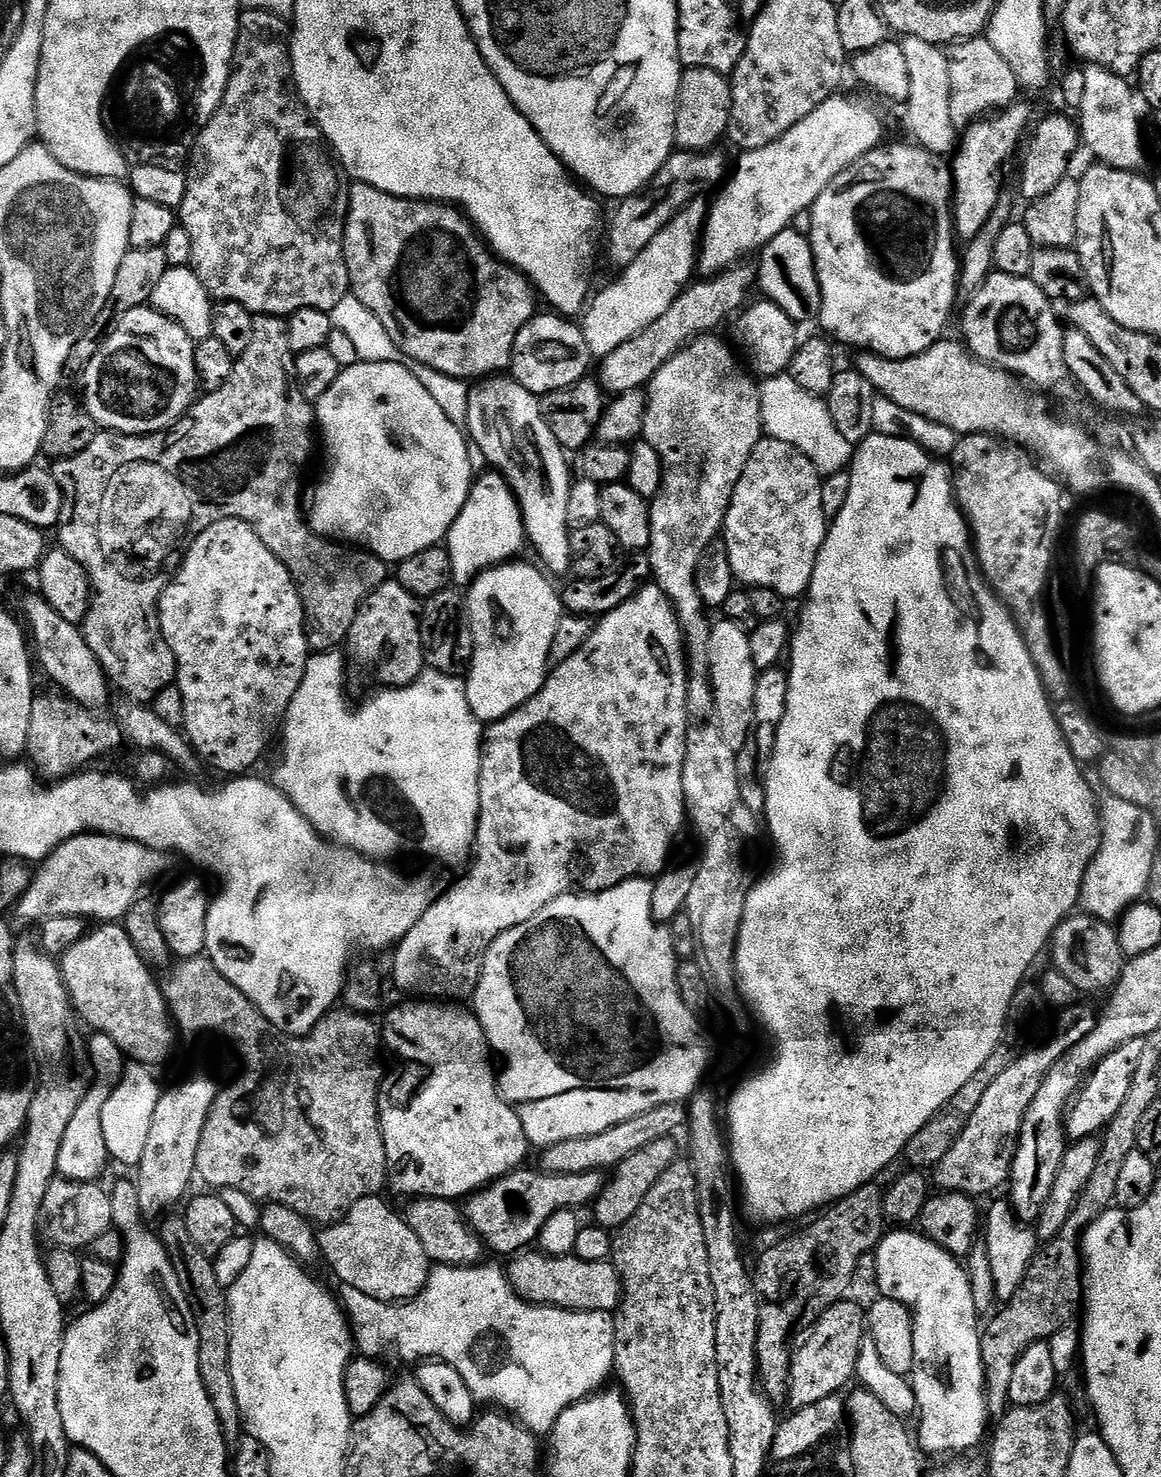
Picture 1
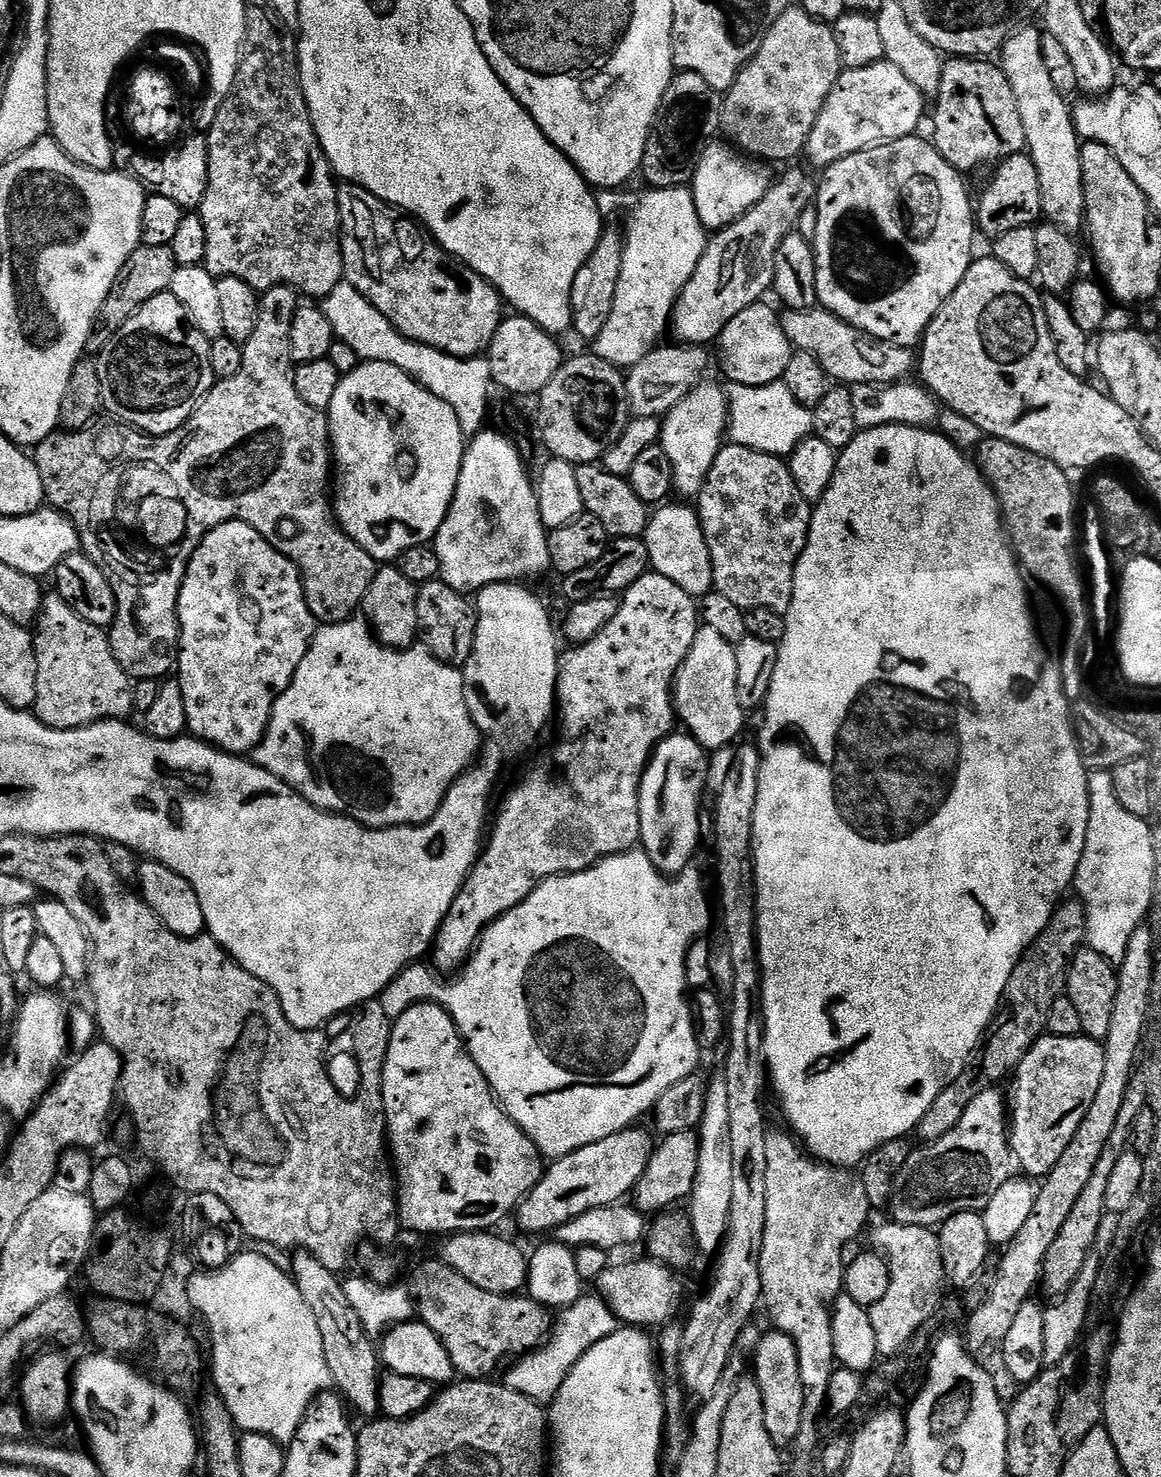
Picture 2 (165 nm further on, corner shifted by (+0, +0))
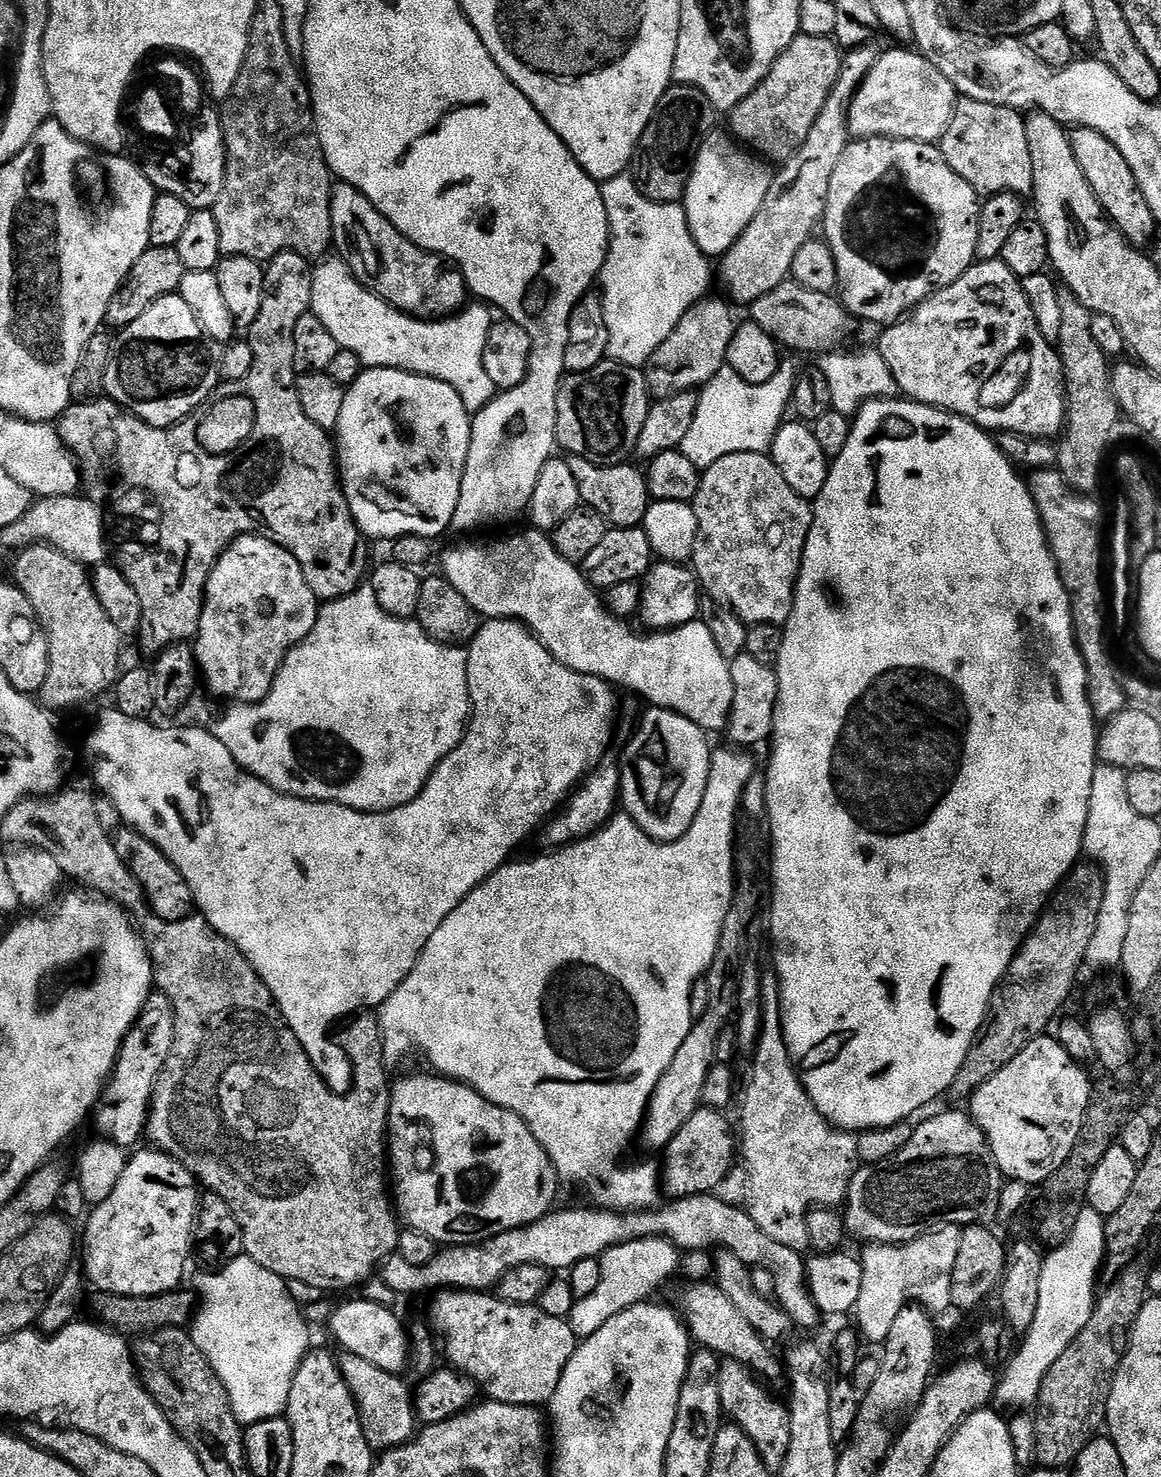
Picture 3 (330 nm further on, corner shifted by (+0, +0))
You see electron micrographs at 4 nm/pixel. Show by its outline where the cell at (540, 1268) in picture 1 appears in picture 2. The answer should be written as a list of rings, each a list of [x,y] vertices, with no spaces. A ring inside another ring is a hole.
[[[643,1259],[628,1260],[625,1264],[609,1263],[608,1269],[600,1275],[598,1295],[608,1303],[621,1325],[652,1330],[671,1321],[668,1319],[684,1300],[684,1284],[676,1277],[679,1275],[660,1260]]]

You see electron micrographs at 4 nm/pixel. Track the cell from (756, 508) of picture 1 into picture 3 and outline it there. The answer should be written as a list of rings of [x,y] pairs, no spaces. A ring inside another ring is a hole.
[[[735,452],[711,466],[703,469],[700,485],[698,486],[695,499],[691,501],[694,514],[697,515],[697,536],[693,544],[691,567],[694,569],[700,587],[705,593],[708,592],[724,608],[729,608],[740,620],[745,620],[745,625],[753,624],[779,624],[781,626],[788,623],[794,598],[796,597],[796,579],[800,577],[800,563],[806,550],[806,542],[810,534],[812,525],[812,504],[790,488],[786,478],[782,476],[781,470],[772,460],[771,455],[763,452]]]

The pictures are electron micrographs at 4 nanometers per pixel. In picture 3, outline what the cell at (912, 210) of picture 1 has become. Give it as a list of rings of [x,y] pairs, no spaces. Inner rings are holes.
[[[888,134],[851,141],[847,150],[842,154],[842,158],[838,158],[838,167],[834,169],[834,178],[830,178],[830,194],[826,198],[826,210],[822,221],[823,239],[827,241],[833,252],[834,262],[837,264],[838,296],[844,307],[857,321],[869,320],[872,324],[887,326],[907,316],[933,292],[950,286],[958,278],[962,278],[962,274],[967,268],[971,268],[977,259],[976,247],[978,246],[981,205],[981,197],[972,189],[970,182],[958,178],[958,174],[954,174],[954,170],[950,170],[946,158],[935,143],[897,140]]]

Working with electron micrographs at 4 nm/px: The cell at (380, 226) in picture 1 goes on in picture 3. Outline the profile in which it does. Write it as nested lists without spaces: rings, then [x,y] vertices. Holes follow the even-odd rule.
[[[333,183],[330,218],[332,242],[335,251],[340,251],[339,259],[348,263],[364,287],[405,316],[447,318],[465,307],[470,293],[463,272],[449,266],[443,255],[425,252],[410,242],[354,186]]]

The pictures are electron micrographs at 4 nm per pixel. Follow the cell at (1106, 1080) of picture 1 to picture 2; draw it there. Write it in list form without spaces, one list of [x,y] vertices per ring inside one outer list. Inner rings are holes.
[[[1045,1034],[1020,1059],[1019,1066],[1014,1069],[1016,1081],[1012,1084],[1012,1093],[1009,1091],[1006,1096],[1006,1108],[1010,1113],[1012,1154],[1025,1177],[1043,1178],[1058,1166],[1058,1158],[1062,1158],[1066,1146],[1070,1146],[1070,1138],[1078,1134],[1078,1126],[1082,1126],[1082,1118],[1086,1118],[1086,1110],[1090,1110],[1094,1094],[1098,1094],[1105,1066],[1103,1043],[1083,1034],[1070,1037]]]

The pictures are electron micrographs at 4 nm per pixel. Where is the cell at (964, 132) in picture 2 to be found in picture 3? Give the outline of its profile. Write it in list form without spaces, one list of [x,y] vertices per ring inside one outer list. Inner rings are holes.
[[[960,98],[938,147],[950,170],[954,170],[958,178],[970,182],[972,189],[981,197],[1012,192],[1028,198],[1034,186],[1034,166],[1030,162],[1030,142],[1026,142],[1024,122],[1025,117],[1015,108]]]

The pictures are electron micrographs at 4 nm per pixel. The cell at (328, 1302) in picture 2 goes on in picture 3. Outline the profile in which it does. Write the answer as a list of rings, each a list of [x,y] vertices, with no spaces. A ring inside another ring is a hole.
[[[344,1352],[338,1360],[340,1373],[356,1403],[362,1434],[372,1447],[373,1453],[383,1454],[411,1440],[418,1431],[414,1392],[399,1375],[378,1370],[374,1362],[358,1358],[358,1354]]]

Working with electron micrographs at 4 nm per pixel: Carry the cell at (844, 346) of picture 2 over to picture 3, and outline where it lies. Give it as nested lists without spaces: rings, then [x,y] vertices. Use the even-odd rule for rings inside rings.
[[[785,282],[774,286],[770,294],[762,294],[750,306],[750,320],[761,327],[762,330],[776,341],[781,349],[789,348],[792,352],[818,352],[817,354],[829,353],[839,349],[848,340],[848,335],[852,332],[853,317],[847,308],[835,295],[818,290],[808,289],[806,286],[797,282]]]

